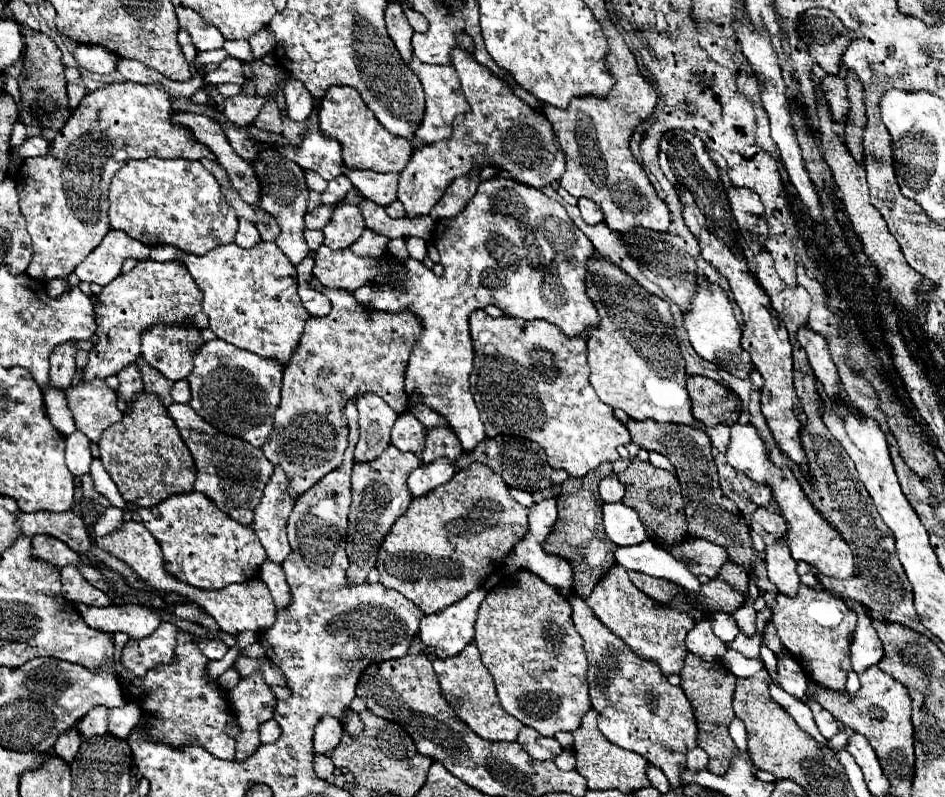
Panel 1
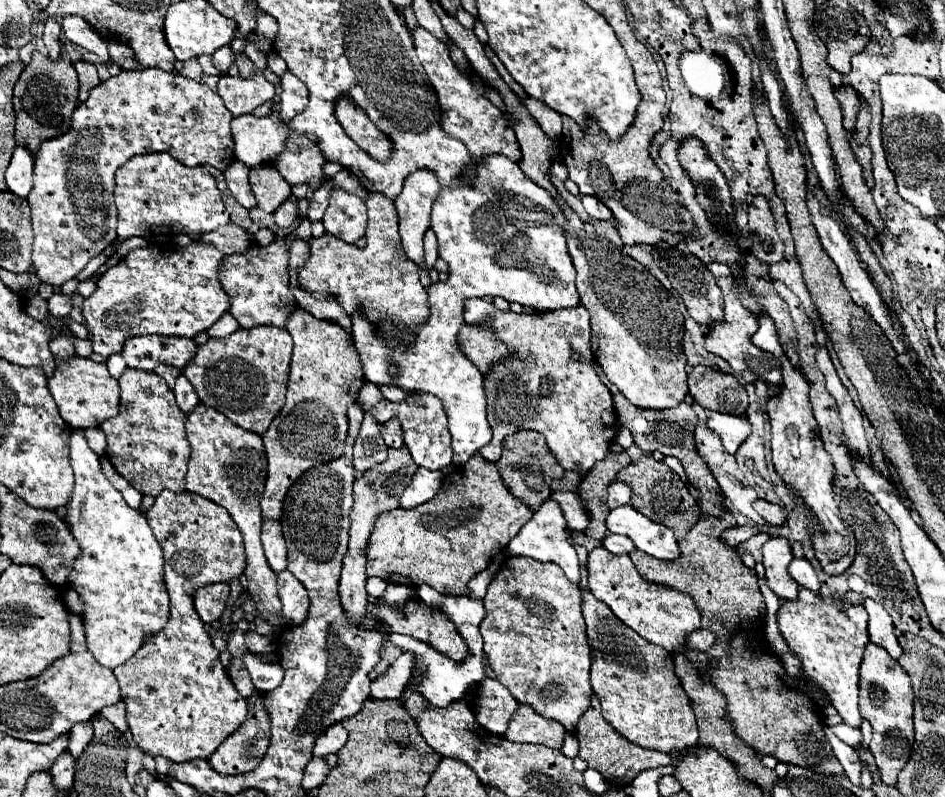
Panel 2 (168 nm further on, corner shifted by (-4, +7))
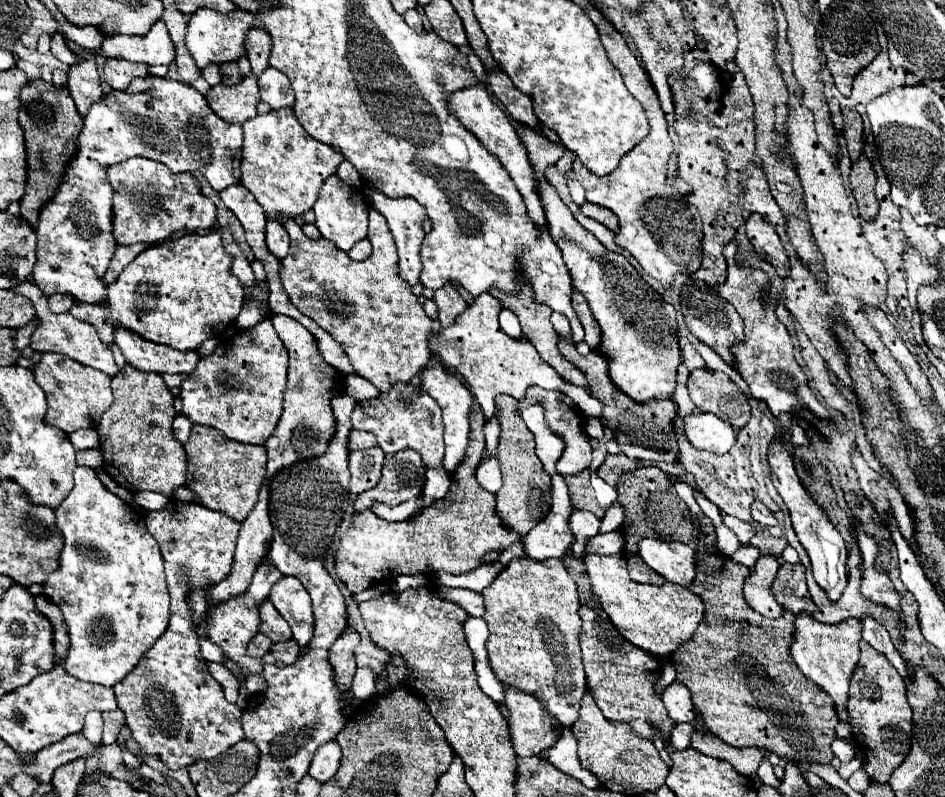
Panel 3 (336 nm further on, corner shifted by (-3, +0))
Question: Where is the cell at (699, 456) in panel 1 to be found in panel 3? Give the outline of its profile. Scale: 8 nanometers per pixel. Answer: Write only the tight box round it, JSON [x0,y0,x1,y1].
[560,338,678,464]

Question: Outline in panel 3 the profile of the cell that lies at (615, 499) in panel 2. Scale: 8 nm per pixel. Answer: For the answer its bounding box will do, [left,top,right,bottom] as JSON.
[600,502,626,532]

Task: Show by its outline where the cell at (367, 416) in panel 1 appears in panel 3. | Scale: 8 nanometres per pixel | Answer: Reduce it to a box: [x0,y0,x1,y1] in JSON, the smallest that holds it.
[350,446,384,494]

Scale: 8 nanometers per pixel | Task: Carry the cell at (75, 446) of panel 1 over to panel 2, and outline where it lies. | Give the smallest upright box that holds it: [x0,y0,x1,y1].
[65,429,169,669]

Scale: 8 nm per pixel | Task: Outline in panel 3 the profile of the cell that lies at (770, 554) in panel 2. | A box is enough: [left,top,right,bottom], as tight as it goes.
[744,556,784,618]

